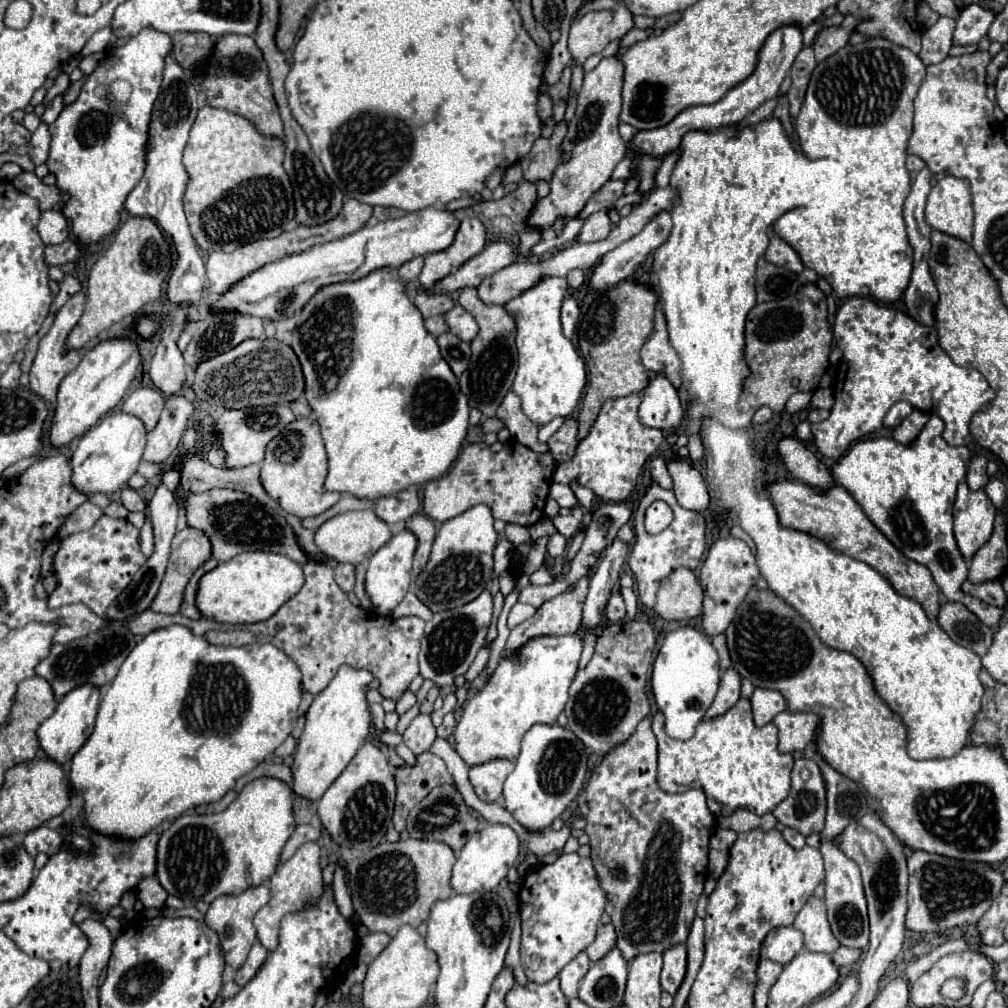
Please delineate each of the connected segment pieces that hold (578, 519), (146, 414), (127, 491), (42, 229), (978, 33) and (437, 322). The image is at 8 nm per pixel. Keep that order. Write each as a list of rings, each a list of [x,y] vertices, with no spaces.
[[[574,507],[568,515],[558,515],[558,517],[552,517],[552,523],[556,525],[558,533],[562,533],[566,539],[574,537],[580,529],[580,523],[582,523],[582,509],[580,507]]]
[[[142,387],[130,393],[130,397],[122,403],[122,411],[128,415],[138,417],[146,431],[152,431],[160,419],[160,413],[164,409],[164,397],[160,391]]]
[[[124,487],[122,489],[122,503],[128,511],[146,511],[146,503],[140,499],[140,495],[130,489],[130,487]]]
[[[54,209],[44,211],[40,215],[36,231],[46,245],[58,245],[58,243],[68,239],[68,223],[66,223],[64,215],[60,211],[54,211]]]
[[[968,5],[962,9],[958,21],[956,21],[956,31],[954,31],[954,43],[958,45],[968,45],[968,43],[978,43],[986,33],[990,23],[994,21],[996,13],[994,9],[982,7],[982,5]]]
[[[436,315],[436,317],[426,319],[426,321],[424,321],[424,327],[426,327],[434,337],[438,337],[438,335],[442,335],[442,333],[446,333],[446,331],[448,331],[448,327],[446,327],[446,323],[444,323],[444,317],[442,317],[442,315]]]

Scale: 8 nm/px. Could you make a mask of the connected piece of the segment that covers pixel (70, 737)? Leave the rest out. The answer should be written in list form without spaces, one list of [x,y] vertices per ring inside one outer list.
[[[82,685],[76,687],[74,691],[70,691],[58,705],[52,717],[48,717],[40,727],[38,727],[38,741],[40,741],[40,749],[46,753],[48,759],[64,765],[66,761],[72,759],[72,755],[86,743],[86,739],[90,737],[92,729],[94,729],[94,721],[96,721],[96,713],[98,713],[98,703],[100,703],[100,689],[90,687],[90,685]]]

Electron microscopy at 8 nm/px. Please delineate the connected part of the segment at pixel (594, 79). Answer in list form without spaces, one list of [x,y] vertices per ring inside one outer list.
[[[608,57],[602,59],[598,63],[596,69],[592,69],[590,73],[586,73],[584,77],[584,85],[580,89],[578,95],[578,107],[576,107],[576,115],[574,119],[568,123],[568,133],[562,141],[562,153],[570,153],[570,159],[564,163],[558,163],[552,179],[550,179],[550,193],[542,199],[536,201],[536,205],[530,209],[528,213],[528,227],[536,229],[536,231],[544,231],[548,227],[552,227],[558,219],[568,221],[574,219],[586,205],[586,201],[610,179],[614,167],[624,159],[626,155],[626,143],[618,133],[618,115],[620,115],[620,107],[622,107],[622,99],[620,99],[620,91],[622,91],[622,77],[624,77],[624,67],[620,63],[618,57]]]

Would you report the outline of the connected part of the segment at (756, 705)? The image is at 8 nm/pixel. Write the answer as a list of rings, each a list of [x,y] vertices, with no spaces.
[[[756,687],[750,701],[752,701],[752,711],[754,711],[756,727],[764,727],[778,713],[786,711],[786,699],[778,691],[772,691],[772,689]]]

